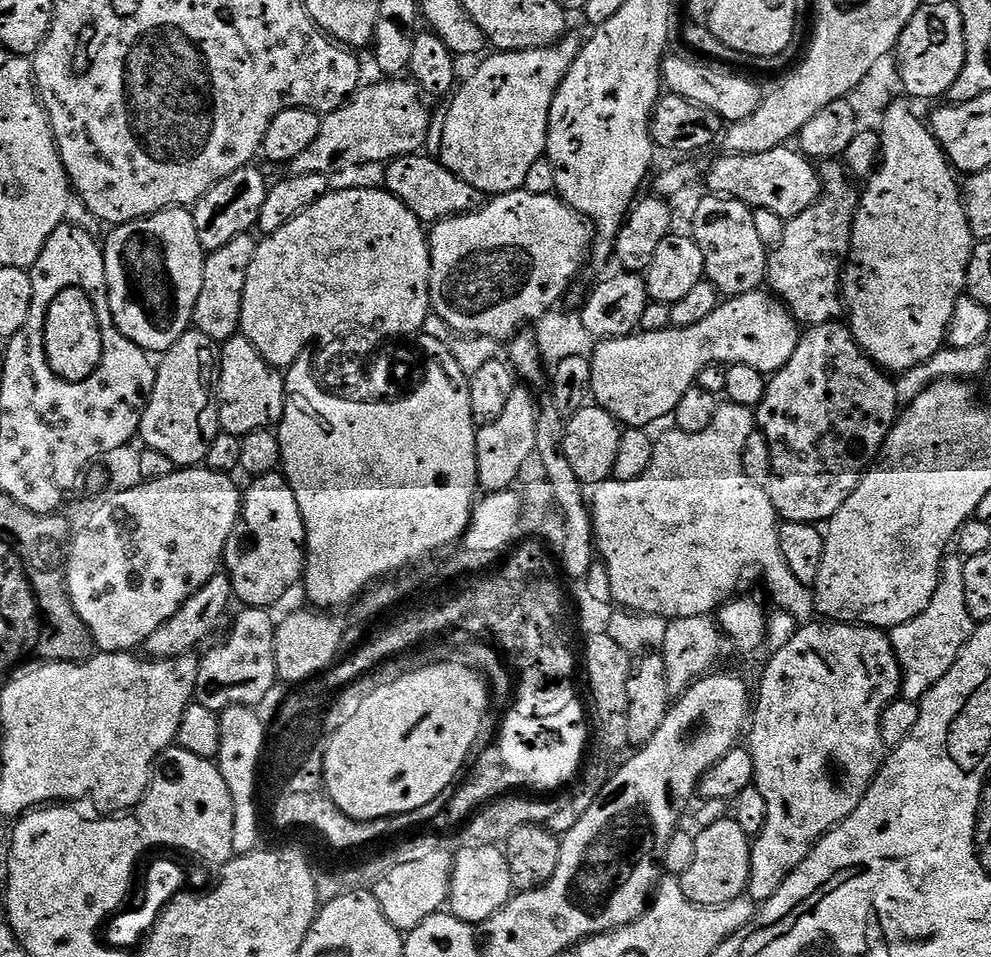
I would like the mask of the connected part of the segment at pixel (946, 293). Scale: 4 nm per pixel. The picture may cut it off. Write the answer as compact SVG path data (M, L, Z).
M893 99L891 104L884 112L884 126L879 130L880 133L880 154L882 159L878 167L873 171L867 181L868 189L863 189L862 195L858 200L856 218L852 222L852 247L850 249L850 263L842 276L842 296L846 301L846 308L852 311L852 321L850 327L853 336L860 344L861 348L880 365L881 368L892 374L907 372L909 368L918 366L926 362L935 352L941 351L945 347L948 327L952 321L952 315L956 309L956 304L961 296L965 295L968 282L968 263L972 257L974 247L974 237L968 225L968 215L964 209L962 199L962 188L956 179L957 173L954 171L949 159L944 154L936 137L933 136L931 127L924 124L912 113L912 108L907 104L907 99Z

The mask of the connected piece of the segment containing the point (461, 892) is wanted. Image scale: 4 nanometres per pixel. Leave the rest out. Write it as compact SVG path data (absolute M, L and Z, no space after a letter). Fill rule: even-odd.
M492 845L464 849L454 856L452 862L452 887L450 889L450 912L468 924L481 924L496 912L502 911L514 895L512 871L503 847Z

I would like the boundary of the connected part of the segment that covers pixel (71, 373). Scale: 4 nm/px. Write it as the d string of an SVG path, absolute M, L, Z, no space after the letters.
M69 287L51 302L45 318L45 356L57 377L76 383L88 380L96 372L103 350L100 314L86 291Z

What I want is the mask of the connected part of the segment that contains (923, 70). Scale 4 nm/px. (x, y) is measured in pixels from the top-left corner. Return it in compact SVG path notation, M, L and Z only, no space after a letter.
M955 2L948 4L925 4L916 12L914 21L914 32L916 28L916 64L912 64L912 48L907 42L901 43L895 49L894 55L898 61L903 91L909 97L917 96L920 100L936 100L947 97L950 86L954 86L954 82L958 78L958 74L962 74L962 66L964 65L964 19L958 10Z

